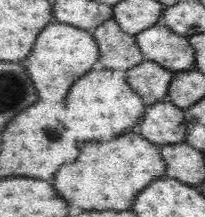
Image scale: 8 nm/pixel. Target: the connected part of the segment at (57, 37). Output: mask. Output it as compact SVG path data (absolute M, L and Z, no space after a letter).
M53 20L35 38L29 55L21 62L29 80L35 84L41 101L63 101L73 84L83 74L93 71L93 64L101 56L92 31Z

